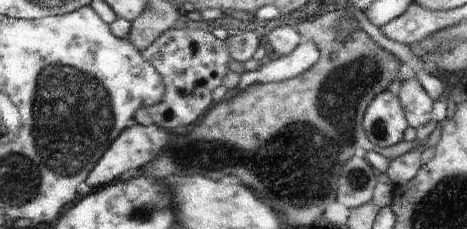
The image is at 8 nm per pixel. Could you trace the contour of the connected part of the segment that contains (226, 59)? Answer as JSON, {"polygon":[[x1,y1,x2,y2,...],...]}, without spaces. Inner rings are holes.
{"polygon":[[198,28,165,30,148,48,141,51,163,78,163,99,134,113,136,123,156,125,174,133,194,126,215,103,212,91,223,84,225,74,230,71,228,63,233,60,225,41,218,40,212,33]]}

